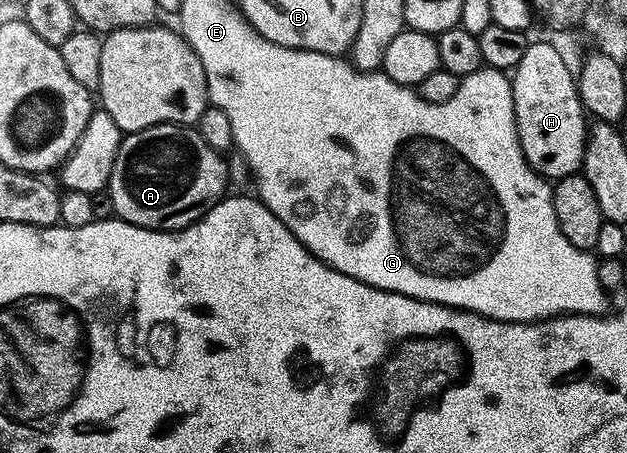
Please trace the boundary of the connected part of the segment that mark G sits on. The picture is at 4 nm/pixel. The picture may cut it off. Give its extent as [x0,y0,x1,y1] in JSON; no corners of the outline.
[205,30,609,325]

